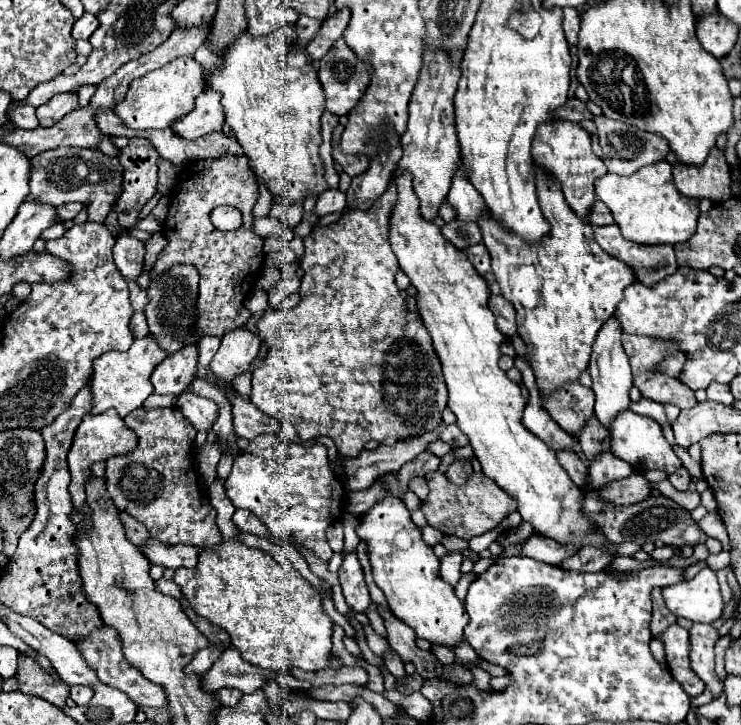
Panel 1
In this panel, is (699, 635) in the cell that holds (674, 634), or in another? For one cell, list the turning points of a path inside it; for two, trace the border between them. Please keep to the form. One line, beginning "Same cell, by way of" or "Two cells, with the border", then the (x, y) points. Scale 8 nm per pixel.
Two cells, with the border (688, 630), (690, 643), (689, 657), (691, 667), (692, 670), (702, 679), (702, 682), (705, 682), (705, 688)

